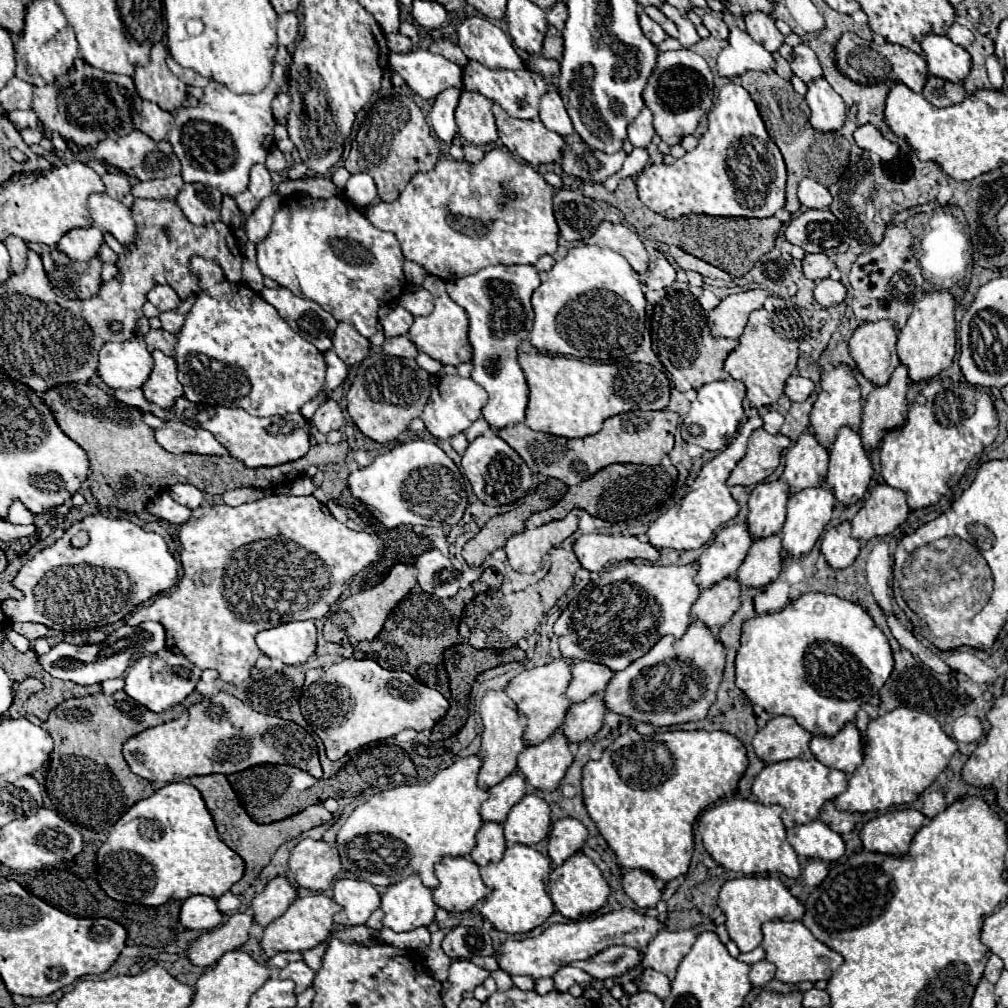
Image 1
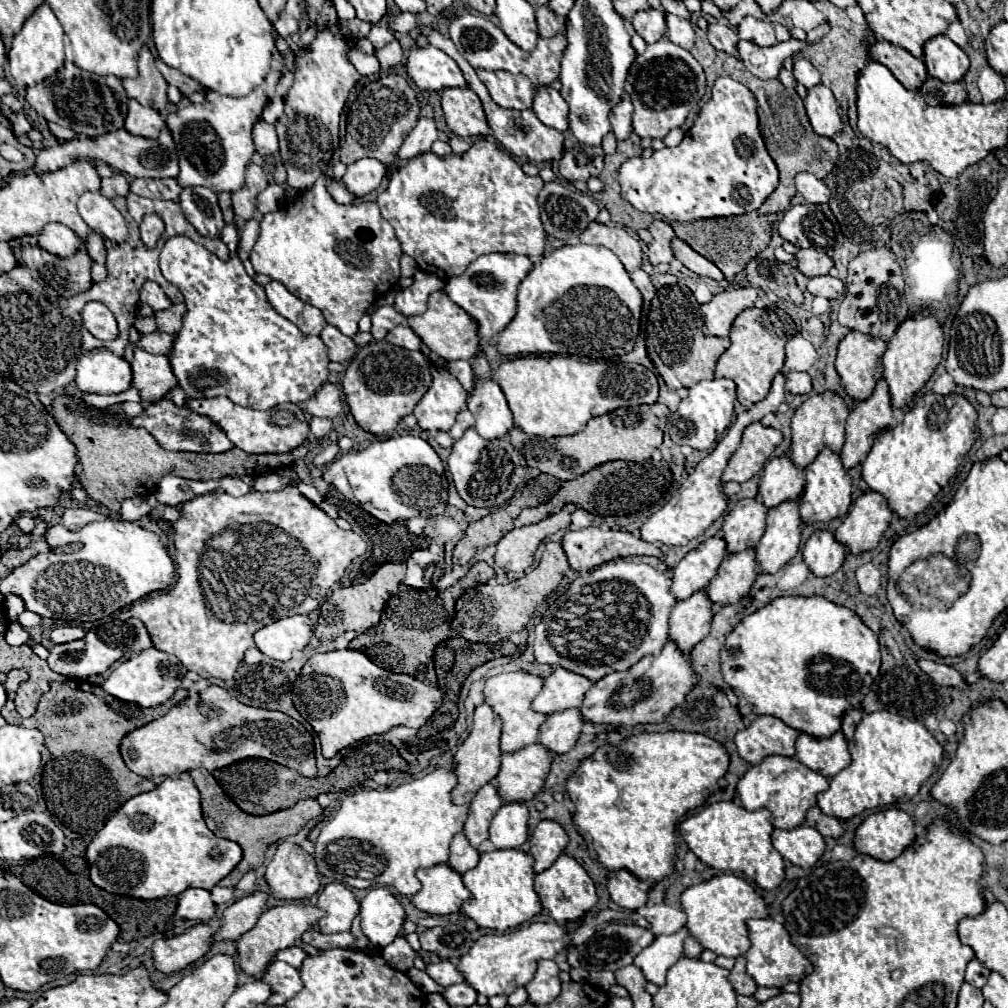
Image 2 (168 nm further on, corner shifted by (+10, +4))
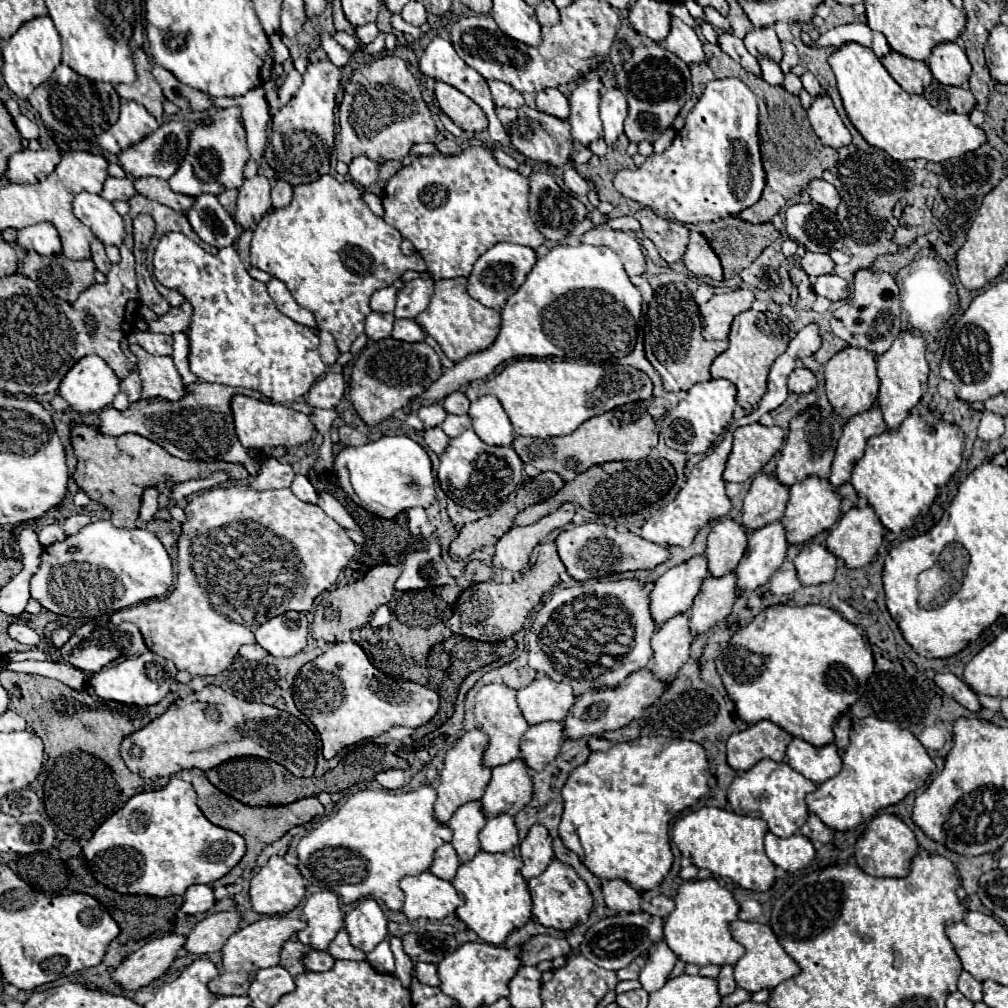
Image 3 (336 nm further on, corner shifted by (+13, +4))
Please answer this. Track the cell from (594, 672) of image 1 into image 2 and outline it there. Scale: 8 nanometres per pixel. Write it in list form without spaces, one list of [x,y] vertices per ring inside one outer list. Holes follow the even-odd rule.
[[[559,666],[545,680],[541,694],[533,700],[533,710],[543,714],[553,714],[567,708],[579,708],[585,692],[591,686],[593,682],[589,682],[589,678],[581,674],[573,674],[571,670],[565,670]]]

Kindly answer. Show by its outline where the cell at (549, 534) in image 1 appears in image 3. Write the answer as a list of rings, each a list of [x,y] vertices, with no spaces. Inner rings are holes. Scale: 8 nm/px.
[[[564,504],[556,512],[544,516],[536,524],[530,526],[512,526],[498,542],[496,542],[496,554],[492,560],[492,566],[496,568],[508,568],[508,570],[524,570],[528,566],[532,548],[540,544],[552,530],[566,528],[572,524],[576,506]]]

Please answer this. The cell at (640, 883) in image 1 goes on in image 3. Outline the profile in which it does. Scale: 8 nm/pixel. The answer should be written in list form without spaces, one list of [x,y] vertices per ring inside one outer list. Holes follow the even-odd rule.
[[[602,880],[604,902],[612,912],[640,912],[640,892],[636,892],[628,882]]]

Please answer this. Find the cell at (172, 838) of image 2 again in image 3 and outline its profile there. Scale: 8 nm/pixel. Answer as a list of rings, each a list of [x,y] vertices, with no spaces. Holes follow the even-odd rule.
[[[176,776],[162,790],[140,792],[130,798],[122,810],[112,814],[83,846],[94,878],[110,890],[120,894],[144,894],[144,896],[174,896],[184,894],[192,884],[210,884],[224,874],[228,874],[244,856],[246,842],[240,834],[214,826],[206,820],[202,810],[196,806],[196,792],[190,782],[184,782]]]

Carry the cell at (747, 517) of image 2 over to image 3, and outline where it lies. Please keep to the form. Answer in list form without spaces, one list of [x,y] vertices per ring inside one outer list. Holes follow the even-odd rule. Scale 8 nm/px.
[[[724,518],[716,522],[708,534],[706,540],[706,560],[708,560],[708,572],[710,576],[724,576],[738,566],[740,558],[744,556],[748,542],[748,534],[742,528],[742,524]]]

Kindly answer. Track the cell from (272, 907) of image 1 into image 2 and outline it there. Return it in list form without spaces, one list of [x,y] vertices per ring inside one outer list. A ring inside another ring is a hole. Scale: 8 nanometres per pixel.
[[[257,890],[249,896],[243,896],[235,904],[227,906],[215,940],[237,940],[241,934],[251,930],[257,924],[263,910],[267,910],[267,898],[269,898],[267,892]]]

